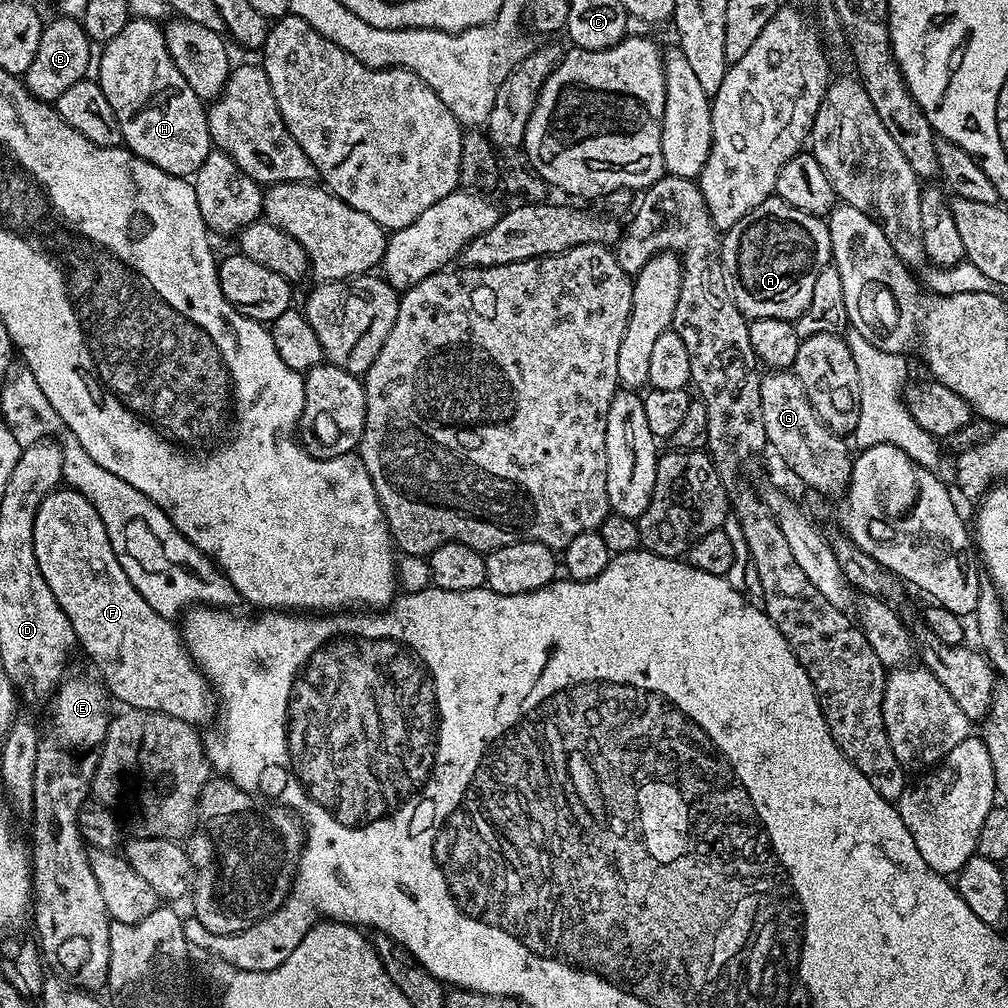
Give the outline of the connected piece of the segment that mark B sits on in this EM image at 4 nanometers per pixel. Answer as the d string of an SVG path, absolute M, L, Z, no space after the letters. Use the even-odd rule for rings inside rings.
M60 14L57 17L57 20L49 19L45 23L34 62L30 62L30 70L26 70L22 77L28 93L45 102L55 102L65 90L74 86L74 82L85 79L89 75L88 63L94 60L94 44L89 40L83 23L74 16Z

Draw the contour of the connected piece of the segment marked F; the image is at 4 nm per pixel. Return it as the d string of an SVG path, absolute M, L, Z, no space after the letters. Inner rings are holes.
M57 486L42 498L42 502L38 506L38 514L34 518L34 558L42 578L46 578L46 586L50 586L50 594L54 594L58 606L62 606L62 610L66 614L66 618L70 618L70 626L74 626L79 651L81 653L84 651L96 663L97 670L95 669L95 671L113 701L121 700L124 703L123 707L128 710L137 708L147 712L161 712L167 716L184 720L193 726L201 726L200 724L206 723L211 716L213 719L217 715L218 697L212 685L208 683L207 676L200 671L195 660L192 659L192 655L185 648L181 629L177 625L175 628L172 625L175 623L169 617L158 614L158 610L154 610L154 606L150 606L150 602L146 602L146 598L142 598L142 594L138 594L138 590L134 590L130 578L126 578L126 570L122 570L122 566L114 554L114 546L110 546L110 534L106 534L106 526L98 514L98 510L94 510L94 506L82 493L67 486Z

